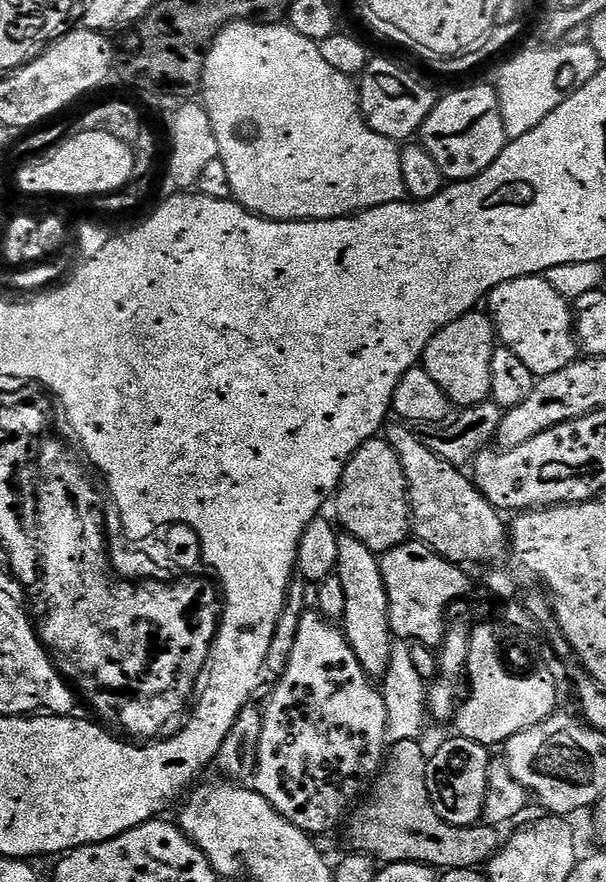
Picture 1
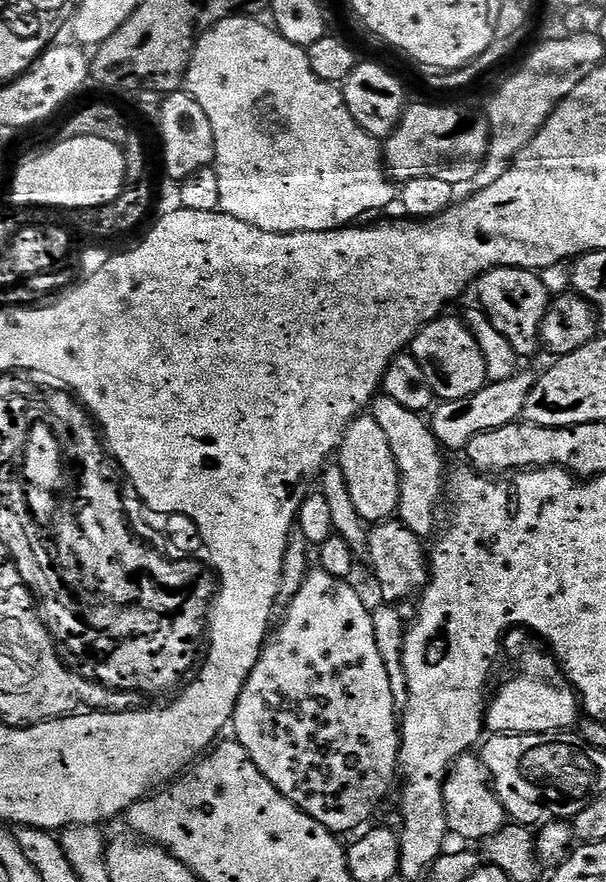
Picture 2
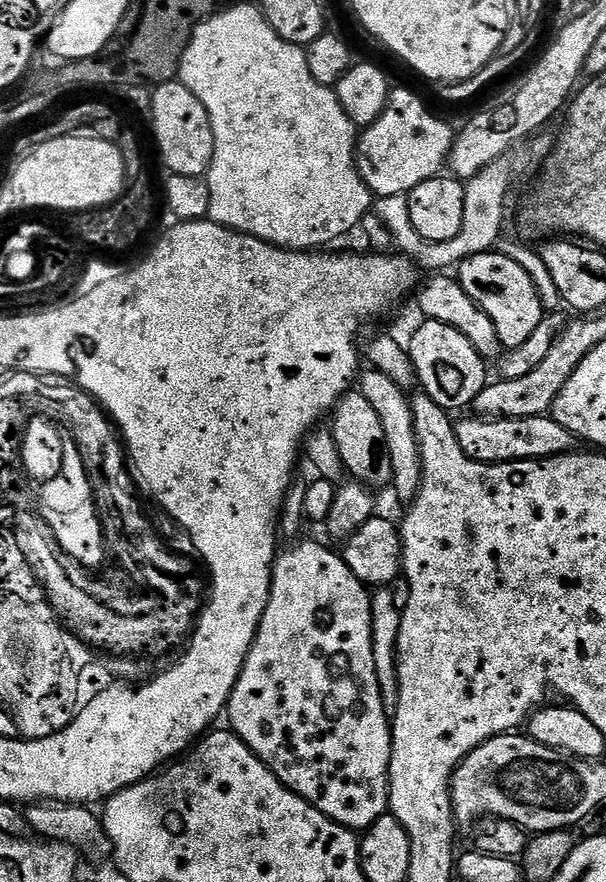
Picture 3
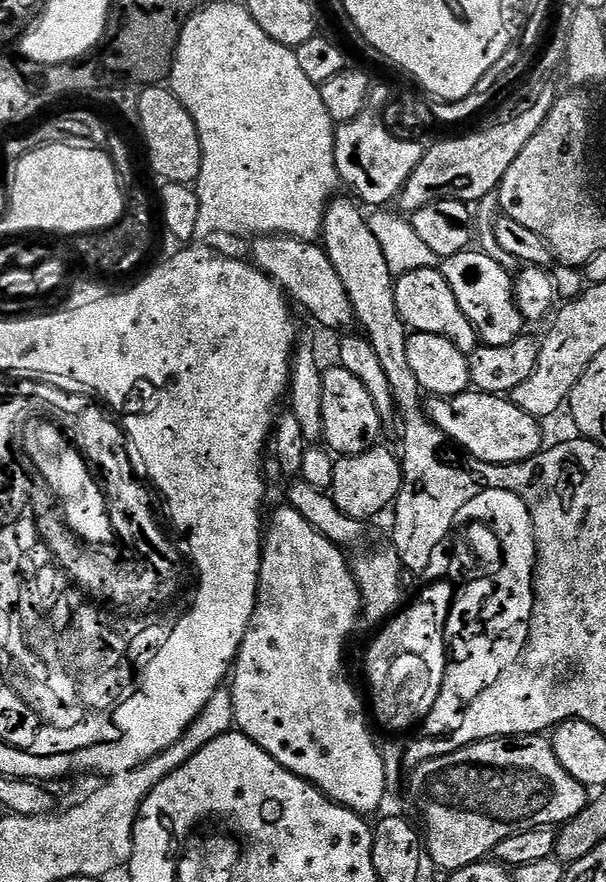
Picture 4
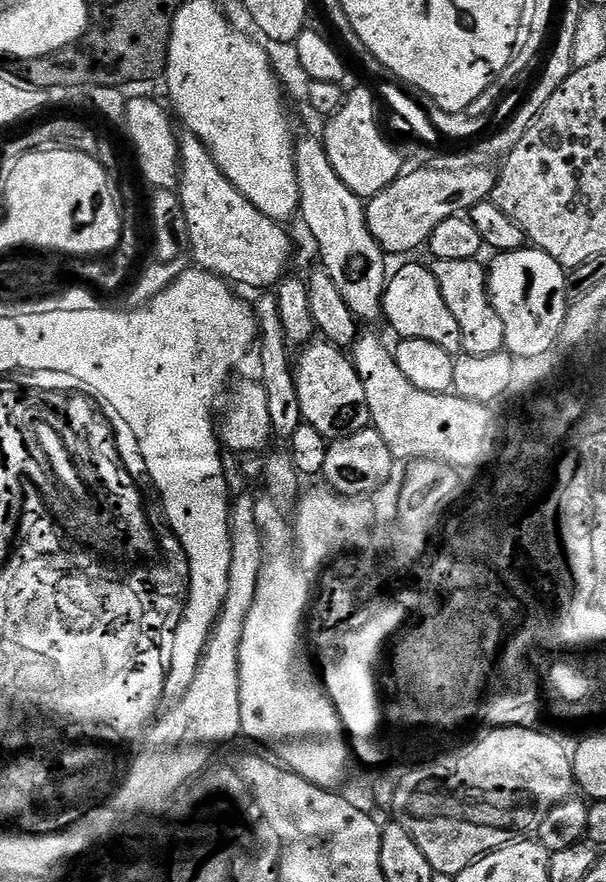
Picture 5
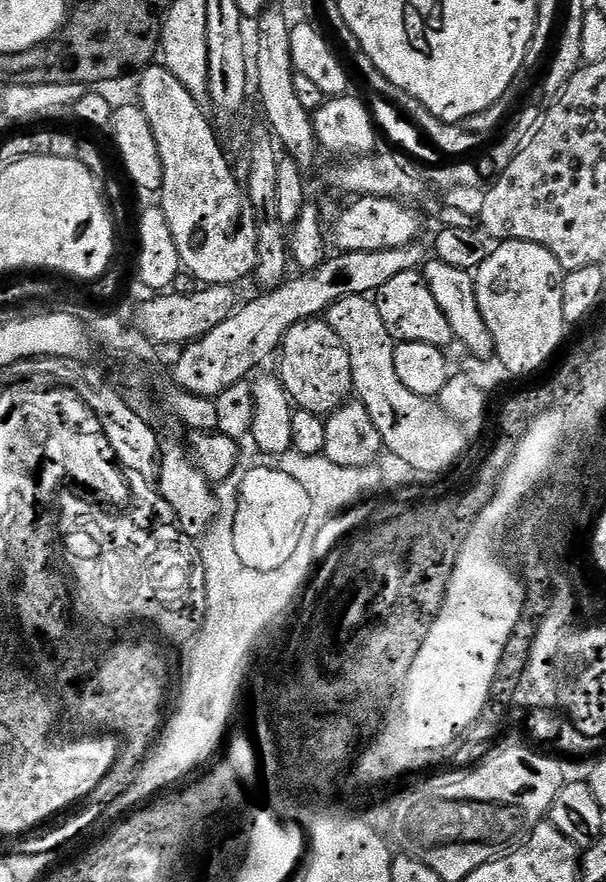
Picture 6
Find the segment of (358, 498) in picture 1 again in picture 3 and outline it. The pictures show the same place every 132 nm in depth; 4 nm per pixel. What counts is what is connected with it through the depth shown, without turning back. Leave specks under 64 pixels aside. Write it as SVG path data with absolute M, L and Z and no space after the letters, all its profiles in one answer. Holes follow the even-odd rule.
M350 390L337 402L331 413L331 420L330 429L334 442L337 443L338 453L341 454L345 473L353 481L359 481L369 489L387 489L392 482L390 450L386 450L386 434L382 431L382 422L370 407L370 402L366 402L359 390Z

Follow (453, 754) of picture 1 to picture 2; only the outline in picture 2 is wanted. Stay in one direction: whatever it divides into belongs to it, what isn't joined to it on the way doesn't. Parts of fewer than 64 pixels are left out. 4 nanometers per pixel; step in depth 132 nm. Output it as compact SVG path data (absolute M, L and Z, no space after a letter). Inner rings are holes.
M476 754L457 757L456 763L448 771L444 783L444 805L448 815L448 830L453 837L461 836L464 840L487 842L498 835L506 823L502 802L496 796L483 759Z

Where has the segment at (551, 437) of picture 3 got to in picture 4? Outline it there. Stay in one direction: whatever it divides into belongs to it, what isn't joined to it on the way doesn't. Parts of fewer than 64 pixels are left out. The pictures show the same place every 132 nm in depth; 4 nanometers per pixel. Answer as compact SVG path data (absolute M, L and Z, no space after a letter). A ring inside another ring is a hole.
M469 390L457 396L442 396L429 401L426 411L432 423L447 434L453 445L459 446L475 460L487 464L517 464L537 456L545 447L541 421L523 412L511 399Z

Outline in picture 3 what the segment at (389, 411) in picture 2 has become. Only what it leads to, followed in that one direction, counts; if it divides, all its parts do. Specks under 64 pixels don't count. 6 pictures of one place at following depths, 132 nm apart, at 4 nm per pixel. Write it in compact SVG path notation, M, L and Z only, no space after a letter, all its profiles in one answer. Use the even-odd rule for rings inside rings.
M371 370L359 373L358 390L378 414L378 419L382 422L382 431L386 434L386 450L390 450L390 466L392 467L391 491L396 491L397 498L404 500L403 502L411 502L420 489L420 447L416 441L414 416L409 397L405 389L390 382L386 374Z

